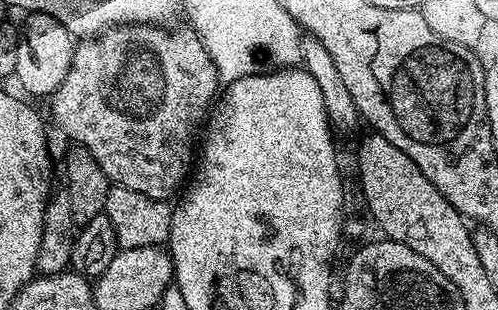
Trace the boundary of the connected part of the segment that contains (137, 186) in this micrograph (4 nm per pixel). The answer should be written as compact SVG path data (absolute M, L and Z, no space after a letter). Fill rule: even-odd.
M136 24L119 25L105 35L79 40L74 46L72 67L68 67L68 75L64 75L64 83L60 83L60 87L48 101L51 111L54 112L54 121L58 124L59 131L70 140L70 143L84 147L88 151L88 155L92 155L92 159L96 159L96 163L104 169L104 175L108 175L111 183L120 187L128 187L128 191L140 191L140 195L148 195L148 199L157 201L170 201L173 193L178 188L181 190L187 184L192 173L192 166L196 161L196 142L199 140L200 130L207 120L208 110L220 89L218 72L208 51L204 49L204 43L200 43L200 39L194 34L193 29L178 28Z

